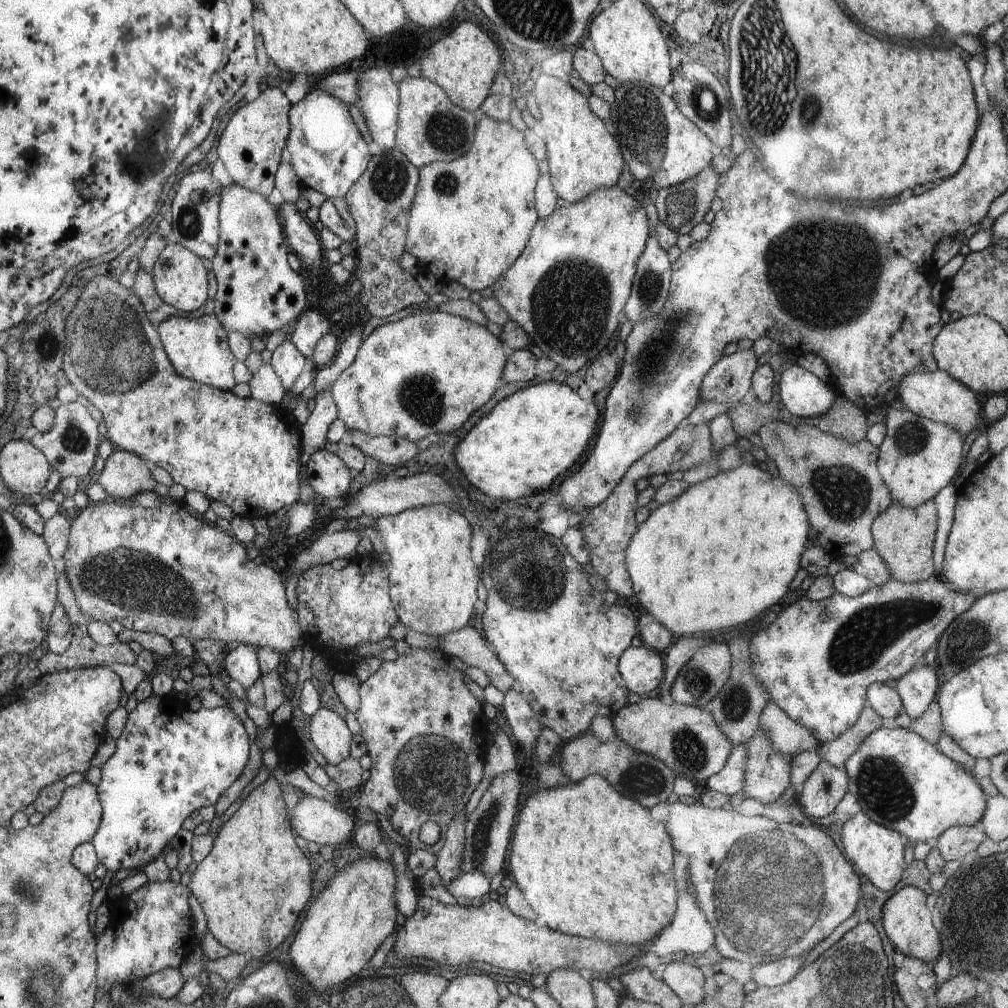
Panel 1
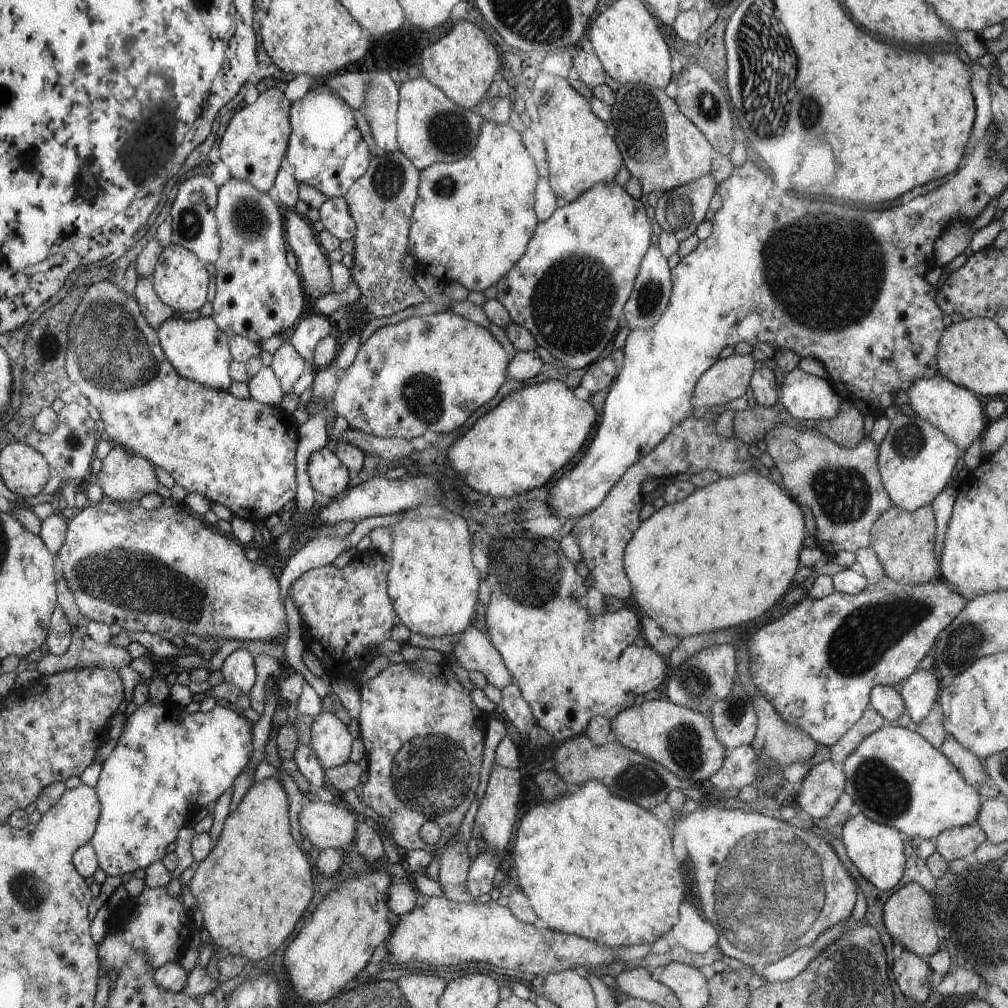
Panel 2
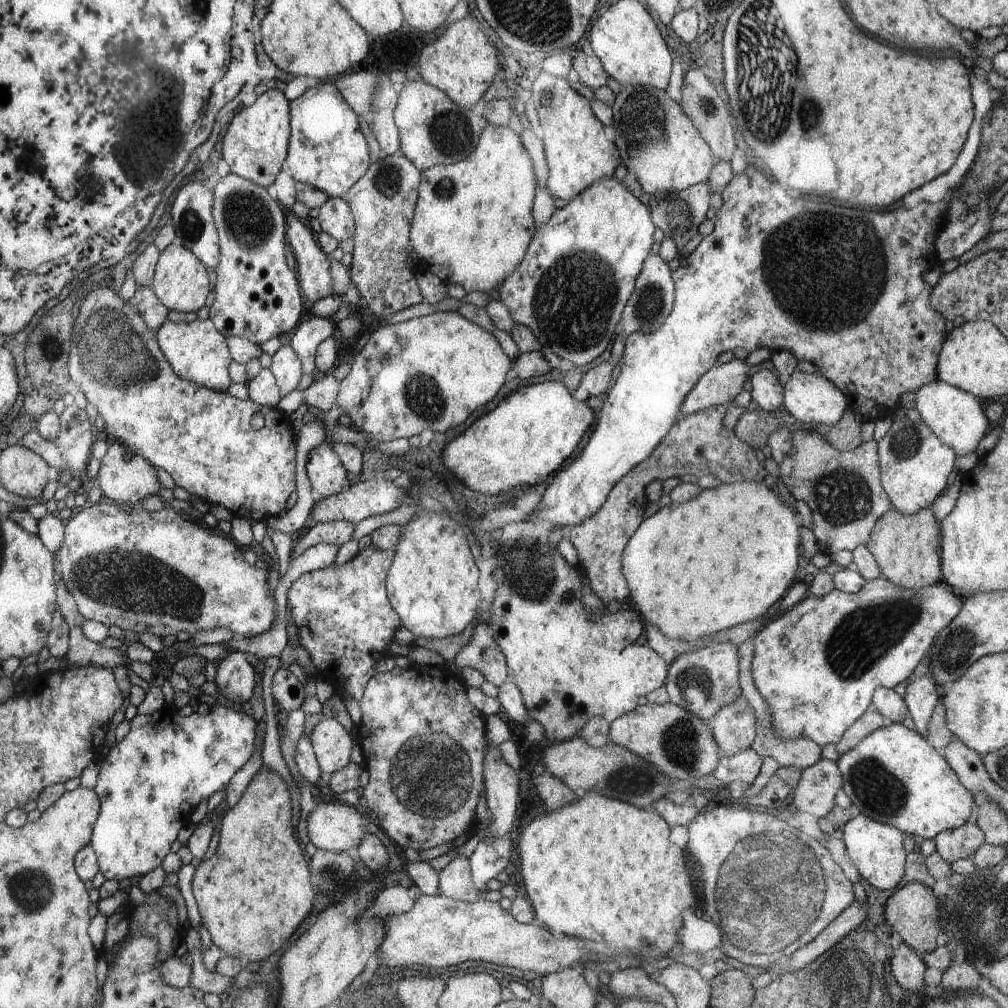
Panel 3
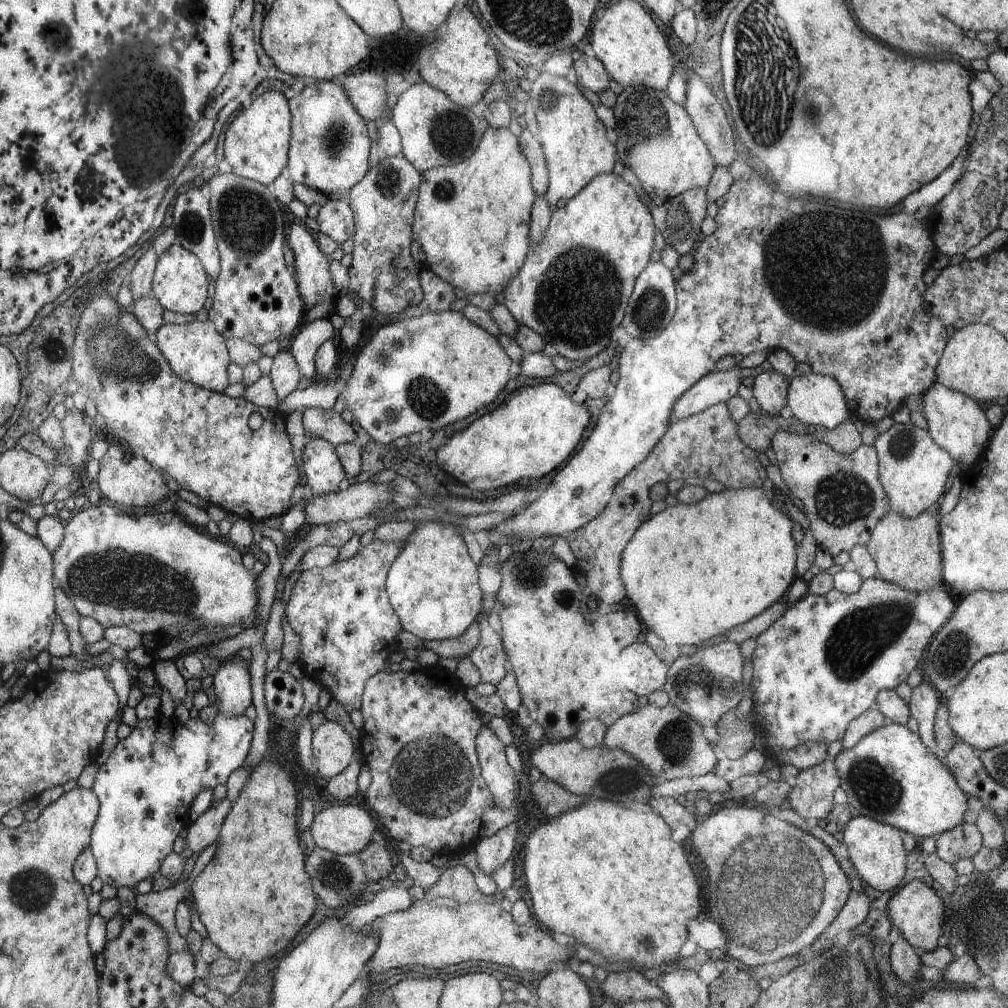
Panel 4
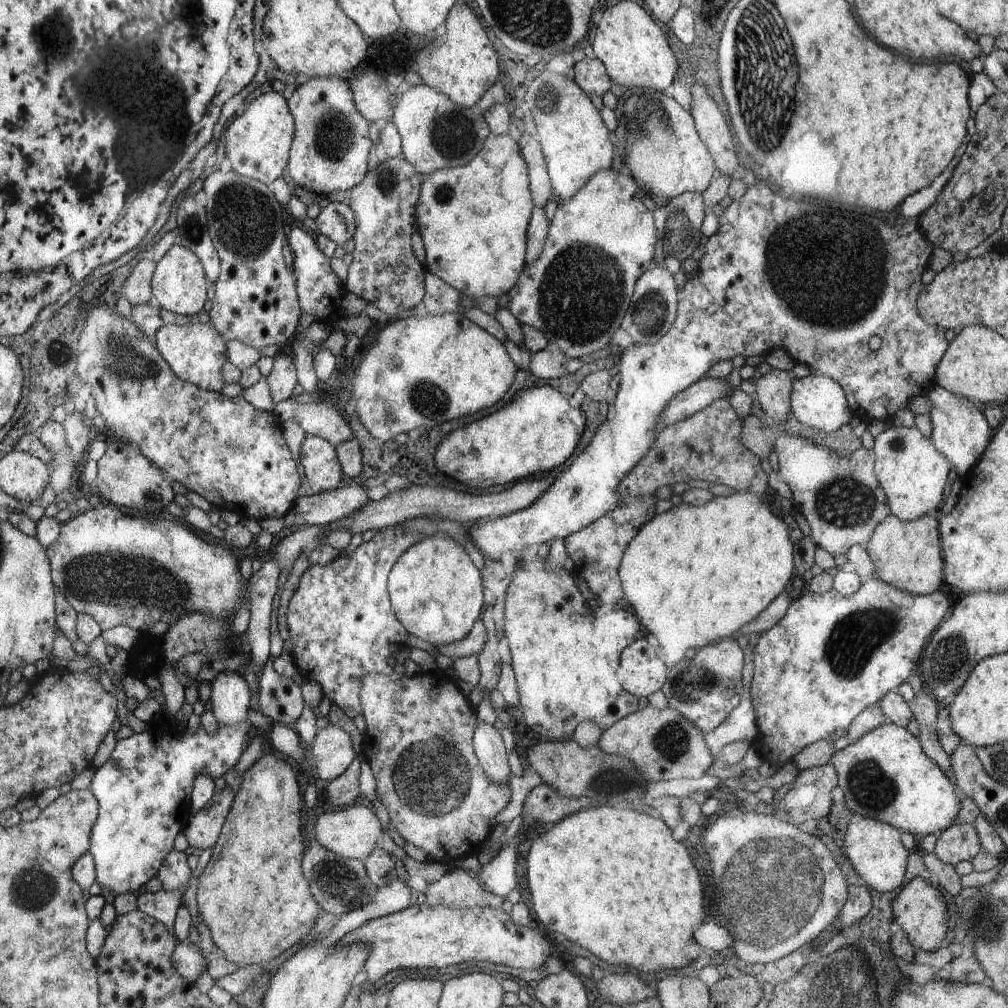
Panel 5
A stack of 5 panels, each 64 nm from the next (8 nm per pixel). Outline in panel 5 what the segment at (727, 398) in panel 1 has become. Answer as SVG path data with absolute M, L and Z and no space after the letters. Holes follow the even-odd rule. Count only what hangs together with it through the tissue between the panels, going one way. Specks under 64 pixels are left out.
M702 378L688 388L681 390L668 404L657 422L657 430L692 416L695 412L711 405L716 399L728 398L732 388L726 379Z

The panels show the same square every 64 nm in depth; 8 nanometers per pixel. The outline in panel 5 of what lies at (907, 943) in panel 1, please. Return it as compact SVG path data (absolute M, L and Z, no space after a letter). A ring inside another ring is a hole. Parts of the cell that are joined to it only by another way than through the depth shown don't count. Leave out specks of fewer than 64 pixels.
M916 877L908 882L908 884L900 890L900 894L898 894L896 898L893 898L892 908L893 920L901 926L910 944L915 949L935 951L944 946L950 939L946 900L944 900L944 896L942 896L934 886L930 886L925 879Z

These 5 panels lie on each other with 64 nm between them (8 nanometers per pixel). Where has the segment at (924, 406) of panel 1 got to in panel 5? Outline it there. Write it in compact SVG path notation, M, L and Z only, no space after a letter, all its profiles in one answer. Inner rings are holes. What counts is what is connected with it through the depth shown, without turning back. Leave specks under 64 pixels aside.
M940 385L930 389L926 395L932 401L929 415L933 431L930 438L934 442L934 446L949 459L951 468L954 468L954 472L961 481L980 462L994 430L983 412L978 410L978 405L968 401L966 397L955 395Z

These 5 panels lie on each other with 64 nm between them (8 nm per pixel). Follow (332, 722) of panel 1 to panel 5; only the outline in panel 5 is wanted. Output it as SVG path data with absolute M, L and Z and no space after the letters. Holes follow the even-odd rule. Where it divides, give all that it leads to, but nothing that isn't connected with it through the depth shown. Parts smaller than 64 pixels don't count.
M329 724L314 737L310 752L312 756L307 758L312 768L316 768L314 776L332 782L352 764L358 748L352 748L352 739L345 730Z

